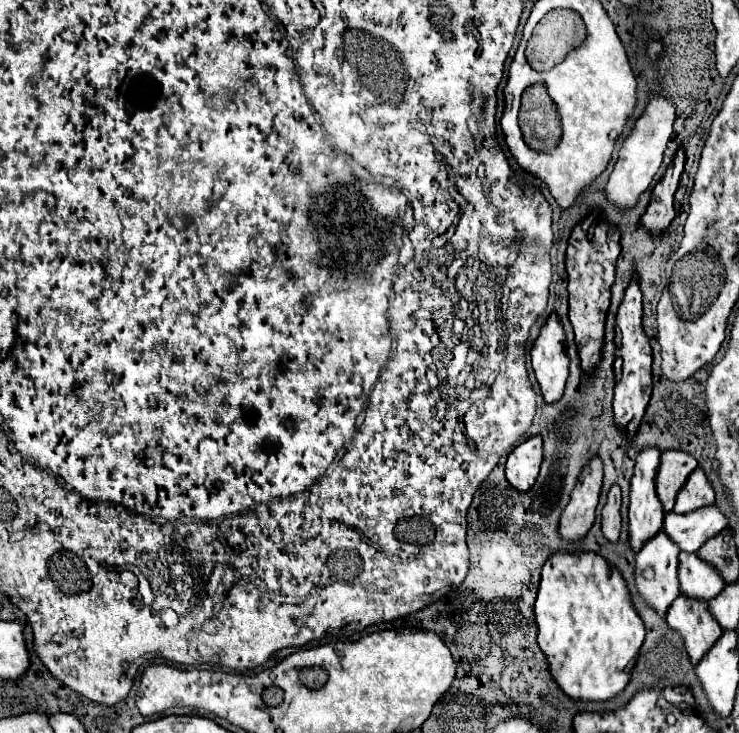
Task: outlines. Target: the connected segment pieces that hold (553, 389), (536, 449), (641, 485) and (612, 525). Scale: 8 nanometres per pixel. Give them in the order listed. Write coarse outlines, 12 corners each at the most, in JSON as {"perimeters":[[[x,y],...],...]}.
{"perimeters":[[[558,314],[530,356],[544,400],[560,400],[570,360]],[[542,436],[518,444],[506,478],[528,490],[542,464]],[[660,450],[636,454],[630,486],[634,552],[664,522],[654,482]],[[620,486],[608,492],[602,532],[610,542],[620,536]]]}

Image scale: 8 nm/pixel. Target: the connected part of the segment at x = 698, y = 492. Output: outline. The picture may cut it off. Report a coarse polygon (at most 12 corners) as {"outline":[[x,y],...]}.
{"outline":[[698,466],[676,496],[676,514],[714,502],[714,488]]}

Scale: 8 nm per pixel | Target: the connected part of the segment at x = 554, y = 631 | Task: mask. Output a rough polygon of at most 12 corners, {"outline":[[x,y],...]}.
{"outline":[[554,552],[538,644],[574,700],[620,694],[644,642],[626,580]]}

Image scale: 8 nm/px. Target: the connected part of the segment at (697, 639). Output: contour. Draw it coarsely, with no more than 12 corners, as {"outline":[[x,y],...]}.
{"outline":[[680,594],[666,612],[690,662],[720,638],[708,602]]}

